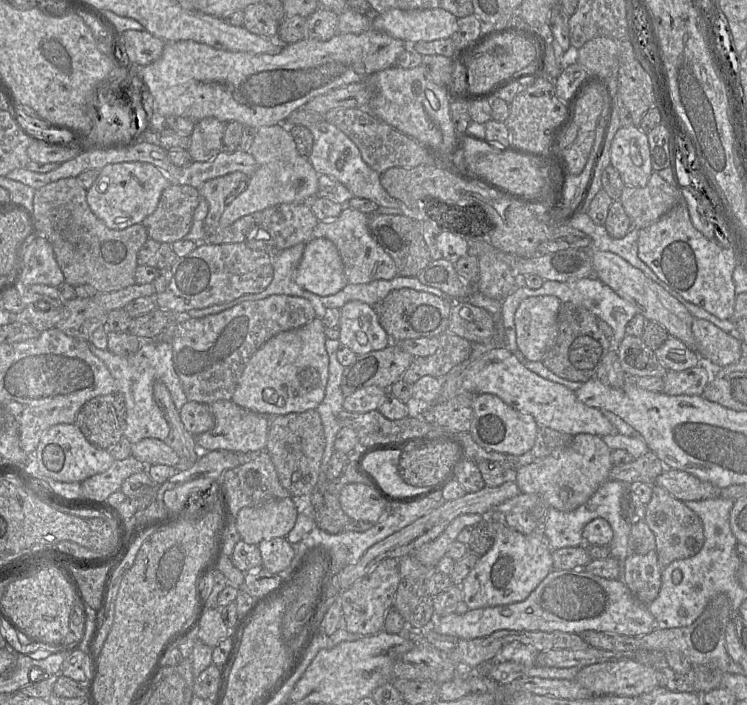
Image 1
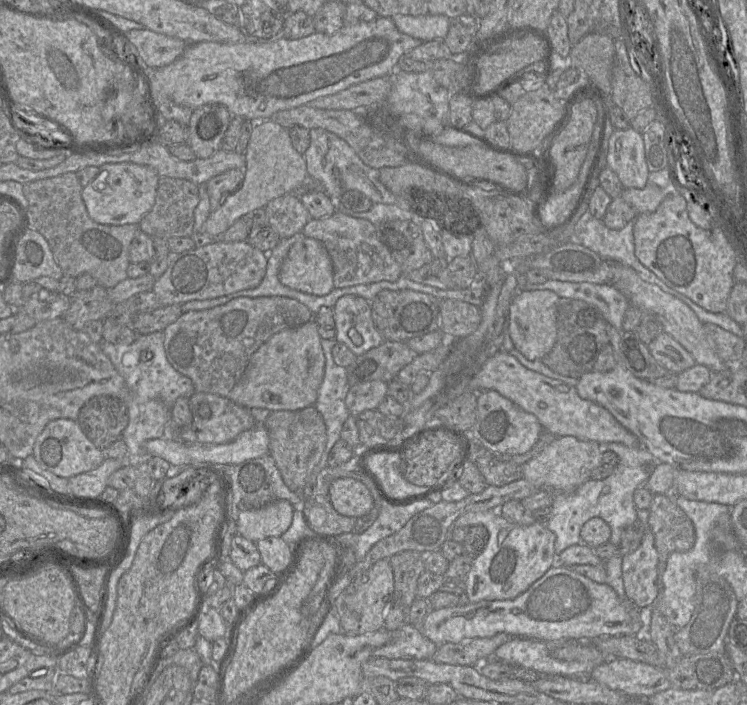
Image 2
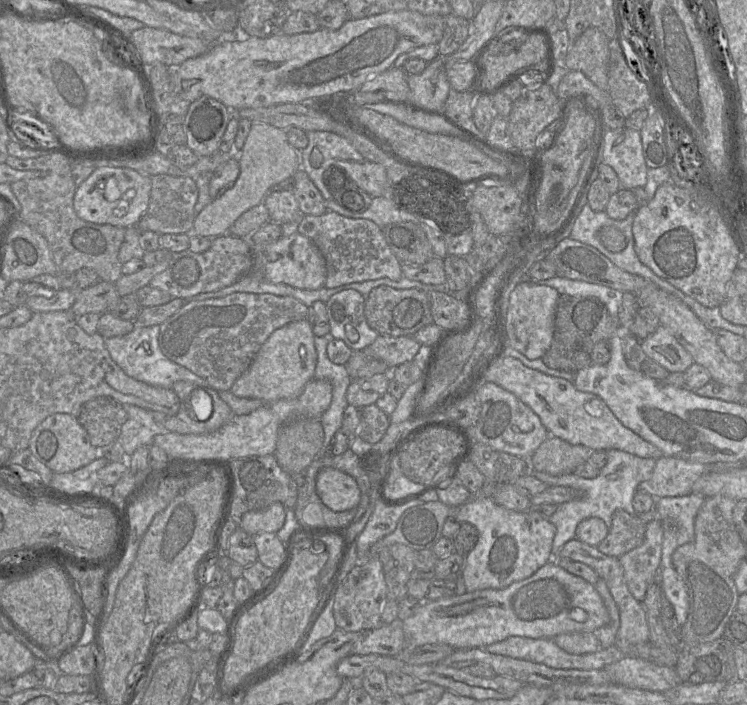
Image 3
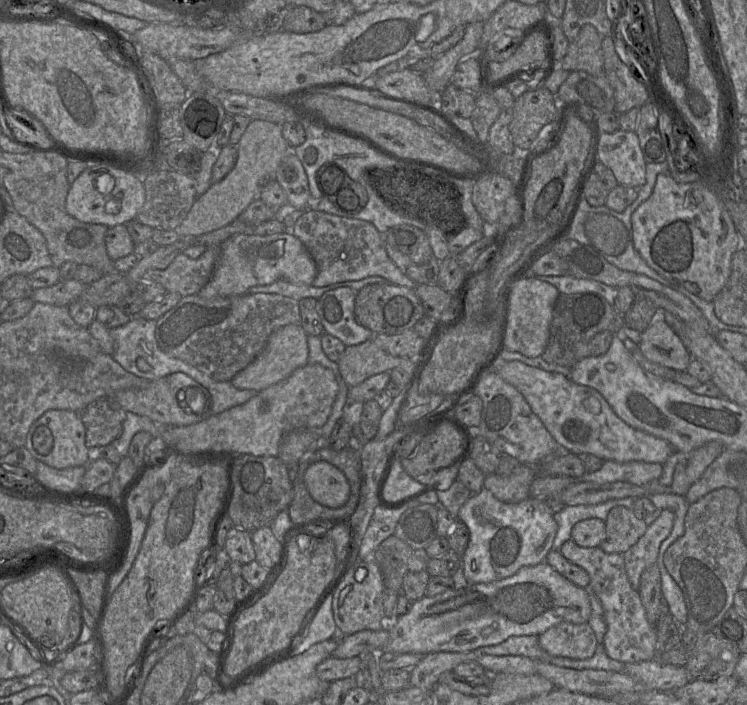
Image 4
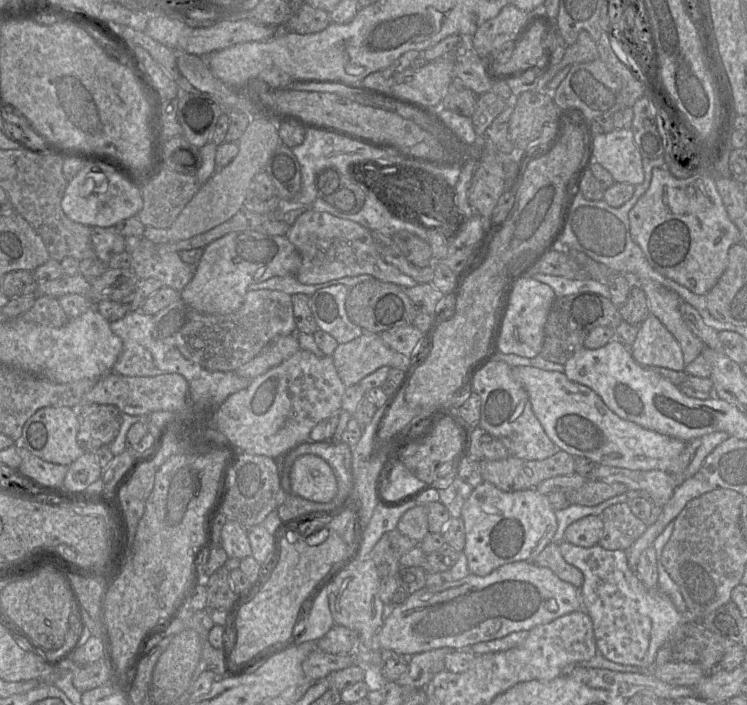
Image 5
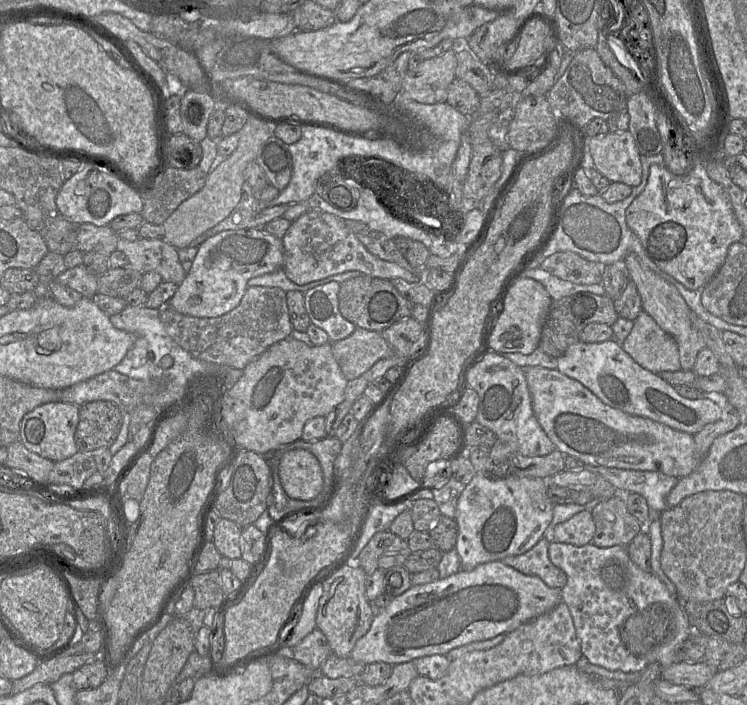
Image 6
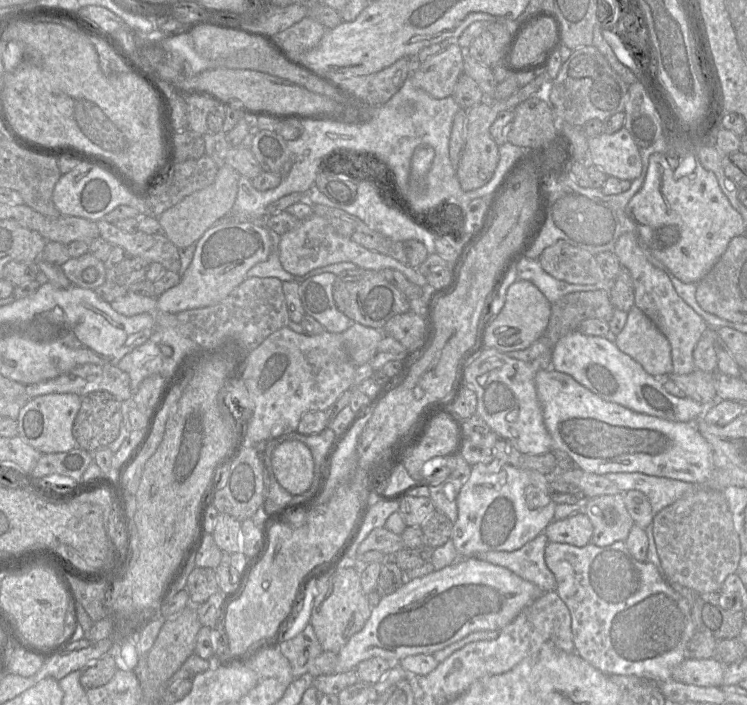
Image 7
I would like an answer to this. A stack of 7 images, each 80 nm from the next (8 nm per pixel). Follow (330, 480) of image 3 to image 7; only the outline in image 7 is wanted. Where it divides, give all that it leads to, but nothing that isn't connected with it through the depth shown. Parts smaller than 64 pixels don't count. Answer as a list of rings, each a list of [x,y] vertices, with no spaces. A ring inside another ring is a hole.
[[[285,440],[278,444],[272,451],[271,464],[279,484],[292,495],[300,495],[309,490],[316,476],[318,476],[316,489],[319,486],[319,470],[317,473],[313,455],[310,449],[300,441]]]

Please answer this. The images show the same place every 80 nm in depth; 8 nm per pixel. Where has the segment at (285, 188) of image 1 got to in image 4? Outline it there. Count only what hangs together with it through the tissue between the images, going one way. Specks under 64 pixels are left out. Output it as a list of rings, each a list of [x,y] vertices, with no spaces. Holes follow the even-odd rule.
[[[251,120],[236,145],[238,158],[233,169],[219,182],[194,201],[190,211],[174,230],[179,237],[200,236],[233,222],[255,200],[263,186],[273,175],[290,148],[284,139],[281,125],[265,120]]]

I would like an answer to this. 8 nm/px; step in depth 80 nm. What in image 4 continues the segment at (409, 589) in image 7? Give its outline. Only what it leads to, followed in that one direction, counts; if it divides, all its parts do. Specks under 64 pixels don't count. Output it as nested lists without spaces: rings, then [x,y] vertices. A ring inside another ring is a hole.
[[[542,562],[534,566],[522,567],[514,575],[508,578],[490,583],[468,584],[465,588],[462,589],[449,588],[445,592],[436,596],[424,596],[423,598],[414,601],[413,606],[408,613],[401,616],[396,616],[393,620],[388,621],[387,627],[389,630],[390,638],[387,643],[387,650],[384,651],[393,653],[415,653],[422,655],[427,655],[432,652],[469,652],[477,650],[481,647],[500,644],[511,636],[538,636],[547,631],[552,626],[555,626],[561,622],[570,622],[573,624],[585,623],[588,622],[590,615],[591,603],[588,590],[573,584],[571,581],[557,572],[553,567],[551,567],[548,563]]]

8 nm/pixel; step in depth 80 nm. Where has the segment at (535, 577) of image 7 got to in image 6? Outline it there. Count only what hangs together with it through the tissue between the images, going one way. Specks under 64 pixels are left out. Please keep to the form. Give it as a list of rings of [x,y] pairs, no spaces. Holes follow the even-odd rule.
[[[546,535],[524,554],[508,556],[500,561],[523,574],[539,577],[551,588],[561,589],[566,584],[567,576],[549,559],[548,548],[552,541]]]

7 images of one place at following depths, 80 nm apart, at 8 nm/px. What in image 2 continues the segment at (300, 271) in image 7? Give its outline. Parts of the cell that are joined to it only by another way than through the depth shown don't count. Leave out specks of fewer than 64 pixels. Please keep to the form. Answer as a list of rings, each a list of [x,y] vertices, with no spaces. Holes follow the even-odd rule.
[[[336,211],[327,218],[312,218],[301,232],[305,237],[321,242],[332,261],[334,288],[377,283],[395,282],[402,275],[398,263],[378,239],[375,225],[366,219],[354,218]]]

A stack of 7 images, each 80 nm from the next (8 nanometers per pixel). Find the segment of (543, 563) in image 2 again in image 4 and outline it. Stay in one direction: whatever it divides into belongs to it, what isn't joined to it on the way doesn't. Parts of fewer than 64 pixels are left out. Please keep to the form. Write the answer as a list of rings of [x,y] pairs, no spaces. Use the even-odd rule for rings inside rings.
[[[485,488],[478,493],[472,493],[458,513],[458,520],[465,523],[470,532],[468,546],[462,555],[464,575],[468,584],[498,581],[514,575],[522,567],[545,562],[547,554],[553,549],[558,530],[553,515],[545,506],[545,500],[535,497],[511,504],[498,500]]]

